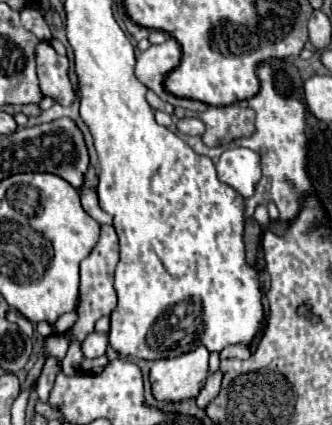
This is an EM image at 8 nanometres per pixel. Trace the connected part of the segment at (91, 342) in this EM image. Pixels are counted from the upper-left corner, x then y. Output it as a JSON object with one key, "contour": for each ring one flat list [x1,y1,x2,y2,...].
{"contour":[[92,332,88,334,88,338,82,342,82,352,84,352,84,358,98,358,106,352,108,348,108,334,98,334,98,332]]}

